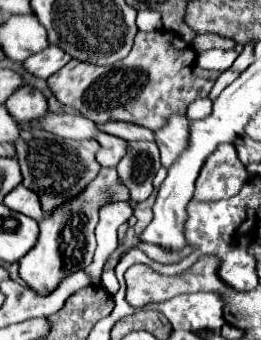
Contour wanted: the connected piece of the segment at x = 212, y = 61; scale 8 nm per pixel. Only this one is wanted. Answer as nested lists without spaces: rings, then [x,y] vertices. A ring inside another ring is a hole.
[[[207,49],[205,53],[197,51],[197,65],[209,71],[227,71],[233,61],[237,59],[237,51],[221,51],[221,49]]]

